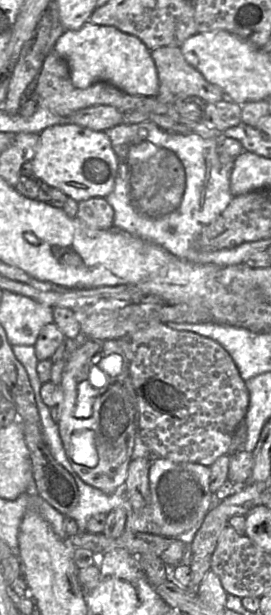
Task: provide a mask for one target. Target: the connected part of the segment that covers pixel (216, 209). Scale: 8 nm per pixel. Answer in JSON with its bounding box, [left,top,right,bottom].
[105,121,233,258]

